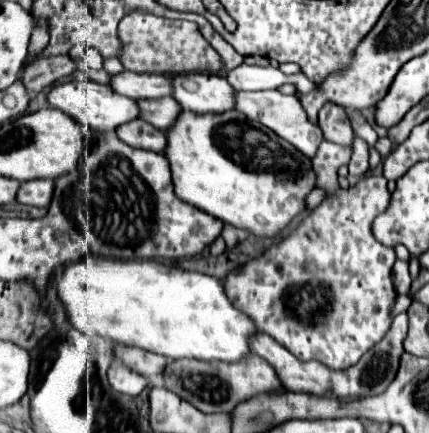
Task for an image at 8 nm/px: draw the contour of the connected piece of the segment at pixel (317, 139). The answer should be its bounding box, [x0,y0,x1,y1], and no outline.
[236,90,324,156]

